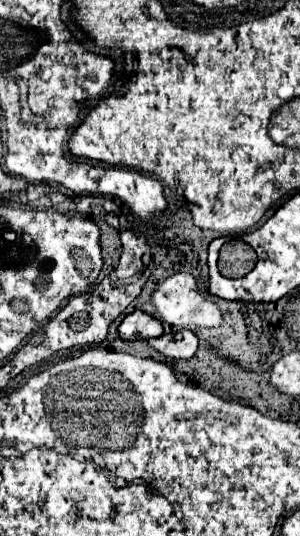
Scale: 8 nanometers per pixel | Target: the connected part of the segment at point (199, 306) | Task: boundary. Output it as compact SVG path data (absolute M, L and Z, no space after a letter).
M174 273L166 281L158 285L158 289L152 293L152 305L156 309L156 319L162 323L172 325L174 329L184 329L184 327L216 327L222 323L222 313L218 305L210 299L206 299L198 287L196 279L190 273Z

